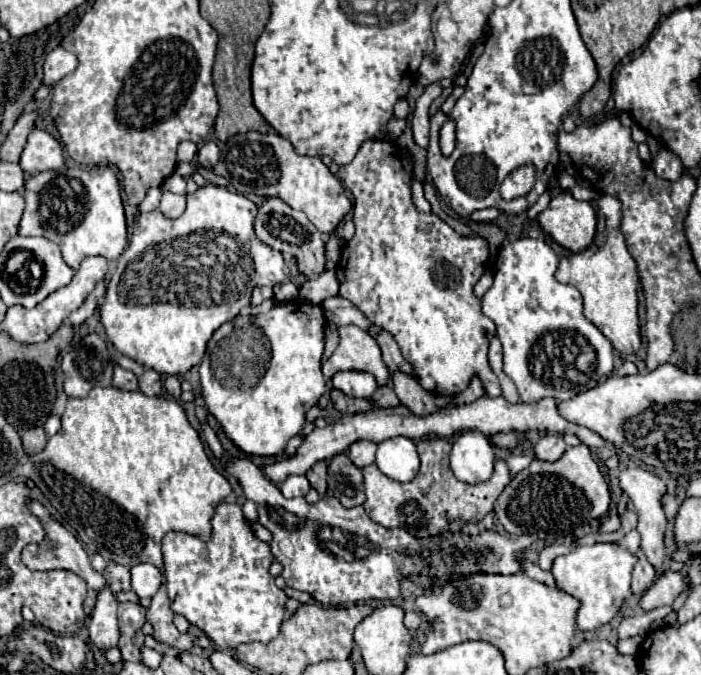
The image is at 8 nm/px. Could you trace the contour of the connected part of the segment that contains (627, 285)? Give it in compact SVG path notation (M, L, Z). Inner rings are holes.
M602 194L598 200L598 218L602 218L596 242L584 252L570 254L560 260L556 280L580 290L584 298L584 316L612 342L612 346L628 356L642 348L640 320L638 320L638 270L626 248L626 240L618 230L622 220L622 202L612 194Z

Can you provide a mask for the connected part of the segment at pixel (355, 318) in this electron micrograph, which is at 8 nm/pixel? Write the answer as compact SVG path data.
M342 296L328 298L326 302L322 302L322 308L326 310L326 318L328 318L330 322L334 322L336 326L356 324L356 326L360 326L362 330L368 330L368 326L370 326L370 320L368 320L352 302L348 302L348 300L342 298Z

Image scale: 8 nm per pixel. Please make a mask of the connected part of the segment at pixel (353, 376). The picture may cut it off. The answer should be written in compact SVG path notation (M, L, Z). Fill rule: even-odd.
M338 372L332 376L332 386L352 398L370 398L378 384L366 372Z

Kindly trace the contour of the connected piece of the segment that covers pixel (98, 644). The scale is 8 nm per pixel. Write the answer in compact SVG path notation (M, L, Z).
M106 586L96 602L96 608L90 616L90 644L102 652L110 650L110 646L118 646L118 620L116 620L116 596Z

